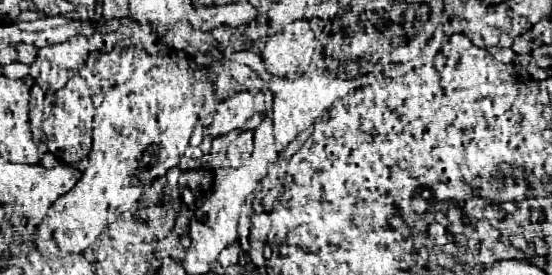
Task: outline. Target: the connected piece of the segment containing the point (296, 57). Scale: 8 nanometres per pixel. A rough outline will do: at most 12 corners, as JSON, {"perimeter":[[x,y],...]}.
{"perimeter":[[298,20],[268,36],[274,74],[298,78],[314,58],[314,32]]}

